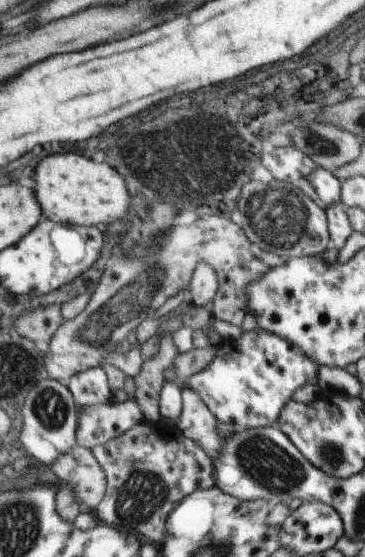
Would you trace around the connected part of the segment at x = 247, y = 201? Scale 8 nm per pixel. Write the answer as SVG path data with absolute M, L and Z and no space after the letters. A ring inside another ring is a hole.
M275 179L269 182L249 181L245 183L237 196L237 210L241 214L241 226L246 233L246 237L255 243L258 250L269 252L279 256L283 261L295 256L321 255L325 250L325 244L329 242L327 230L325 230L325 214L323 210L313 204L298 186L292 183L284 183Z

